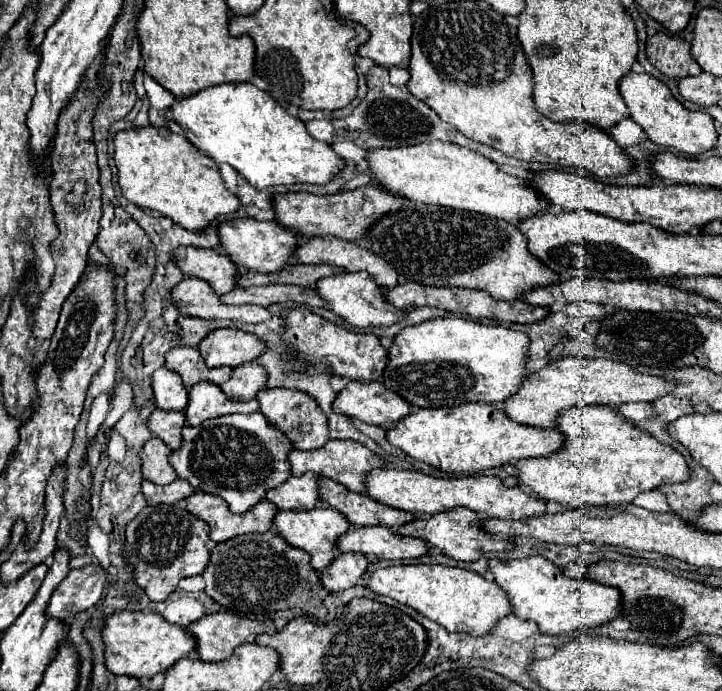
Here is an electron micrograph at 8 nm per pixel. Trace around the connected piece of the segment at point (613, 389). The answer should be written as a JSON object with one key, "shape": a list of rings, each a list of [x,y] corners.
{"shape":[[[564,356],[554,362],[550,362],[546,368],[534,372],[528,382],[520,388],[520,394],[514,394],[514,398],[508,398],[508,402],[502,404],[502,410],[518,424],[536,426],[536,428],[556,428],[556,418],[562,410],[574,408],[574,406],[592,406],[592,404],[606,404],[606,406],[618,406],[622,402],[656,402],[662,396],[668,396],[674,390],[674,384],[640,374],[634,368],[630,368],[624,362],[616,360],[586,360],[586,358],[574,358]]]}

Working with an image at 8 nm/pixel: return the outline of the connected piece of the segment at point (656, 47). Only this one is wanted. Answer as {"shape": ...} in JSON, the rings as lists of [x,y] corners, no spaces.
{"shape":[[[656,32],[646,40],[646,54],[650,64],[668,78],[698,76],[702,72],[696,60],[690,56],[690,44],[664,32]]]}

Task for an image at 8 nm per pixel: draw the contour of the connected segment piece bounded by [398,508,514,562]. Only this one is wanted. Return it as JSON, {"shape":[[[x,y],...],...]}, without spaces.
{"shape":[[[454,508],[448,512],[440,512],[440,514],[432,516],[430,520],[414,520],[414,522],[398,528],[398,534],[422,538],[428,544],[440,548],[446,556],[450,556],[454,560],[462,560],[462,562],[476,562],[484,552],[510,552],[514,548],[512,542],[508,542],[508,540],[502,542],[502,540],[496,540],[492,534],[488,534],[484,530],[484,522],[480,520],[480,516],[466,508]]]}

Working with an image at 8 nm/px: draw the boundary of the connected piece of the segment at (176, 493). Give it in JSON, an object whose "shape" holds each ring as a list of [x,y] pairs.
{"shape":[[[174,480],[168,486],[158,486],[152,482],[142,484],[142,494],[148,498],[150,504],[174,504],[194,494],[194,488],[186,480]]]}

